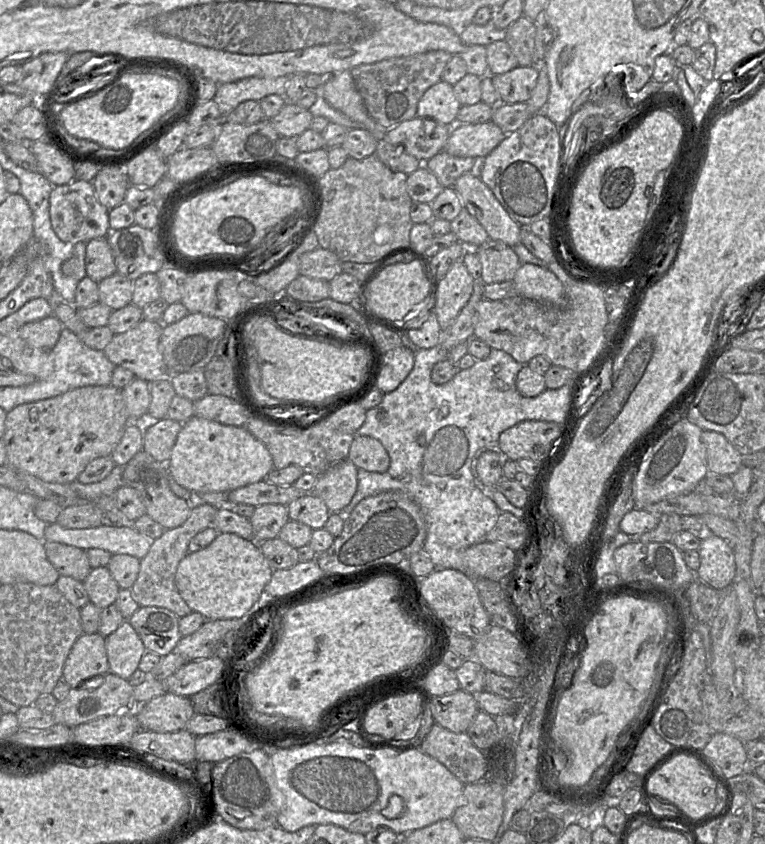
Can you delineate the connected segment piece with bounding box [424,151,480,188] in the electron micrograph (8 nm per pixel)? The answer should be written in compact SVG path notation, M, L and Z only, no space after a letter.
M441 151L424 163L438 179L443 188L453 187L456 180L469 172L476 172L478 159L472 157L455 157Z

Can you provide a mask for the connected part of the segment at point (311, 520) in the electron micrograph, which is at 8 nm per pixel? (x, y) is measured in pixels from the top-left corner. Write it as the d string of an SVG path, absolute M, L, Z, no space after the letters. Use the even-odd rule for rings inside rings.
M311 492L290 502L287 508L290 520L301 522L313 530L324 528L331 514L323 500Z

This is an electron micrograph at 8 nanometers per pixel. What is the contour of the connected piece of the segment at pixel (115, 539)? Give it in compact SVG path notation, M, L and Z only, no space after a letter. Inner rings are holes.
M58 523L46 526L45 540L79 547L84 551L103 549L113 554L128 554L142 559L149 551L152 540L132 525L100 525L85 529L69 529Z

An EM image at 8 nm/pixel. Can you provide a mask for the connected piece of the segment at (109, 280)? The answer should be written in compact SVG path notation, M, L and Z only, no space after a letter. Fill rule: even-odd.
M115 273L98 283L99 302L112 311L125 307L132 302L133 281Z

